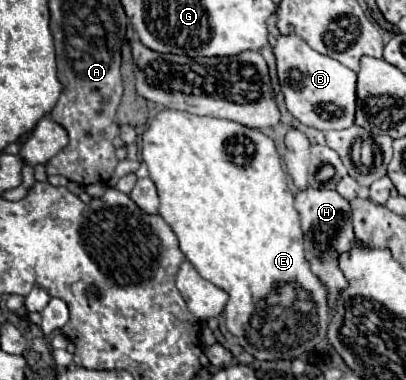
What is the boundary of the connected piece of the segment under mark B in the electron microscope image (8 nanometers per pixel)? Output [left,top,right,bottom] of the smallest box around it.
[274,36,356,130]

